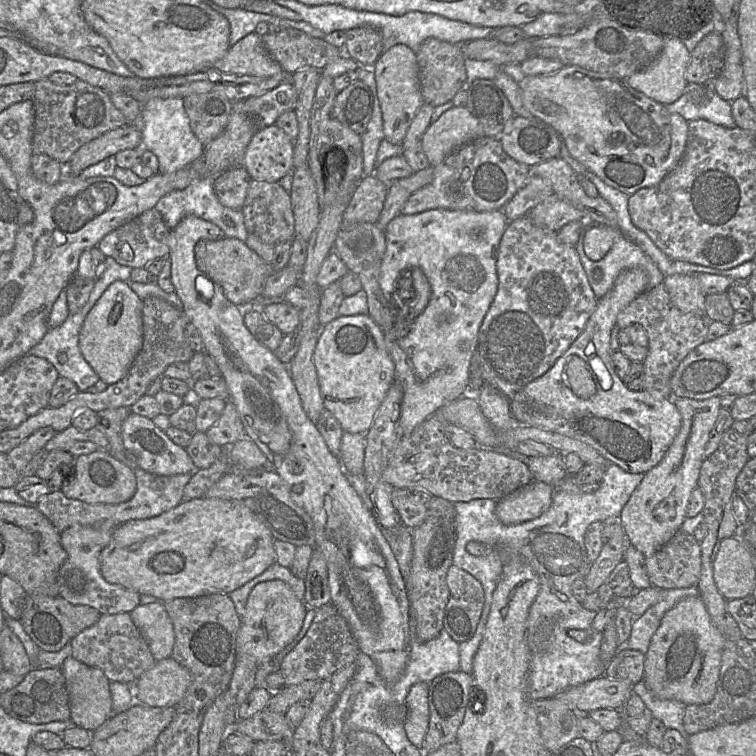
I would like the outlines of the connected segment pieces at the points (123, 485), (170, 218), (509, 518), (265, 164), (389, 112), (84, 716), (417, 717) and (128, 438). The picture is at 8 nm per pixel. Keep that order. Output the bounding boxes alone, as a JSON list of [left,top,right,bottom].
[[62,450,137,504],[155,178,249,243],[495,480,554,525],[242,126,294,182],[371,44,424,145],[62,656,113,732],[404,684,429,748],[122,413,199,476]]

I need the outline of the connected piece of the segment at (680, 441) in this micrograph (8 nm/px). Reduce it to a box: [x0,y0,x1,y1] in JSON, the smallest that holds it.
[618,397,722,558]

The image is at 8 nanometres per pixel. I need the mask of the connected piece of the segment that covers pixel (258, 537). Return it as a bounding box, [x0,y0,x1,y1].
[100,496,277,602]

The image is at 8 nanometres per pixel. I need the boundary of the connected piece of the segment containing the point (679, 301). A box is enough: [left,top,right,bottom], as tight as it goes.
[664,274,705,315]

